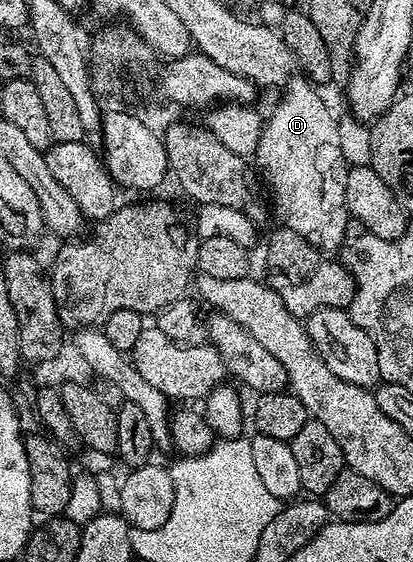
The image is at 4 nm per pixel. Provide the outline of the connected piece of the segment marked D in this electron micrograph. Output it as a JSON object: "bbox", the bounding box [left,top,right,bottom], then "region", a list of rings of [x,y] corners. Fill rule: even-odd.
{"bbox":[254,75,350,254],"region":[[[305,75],[291,76],[282,91],[280,102],[263,123],[254,164],[270,192],[269,196],[267,190],[268,198],[281,225],[298,232],[318,250],[332,254],[345,241],[346,222],[350,217],[344,194],[348,164],[342,156],[340,128]]]}

